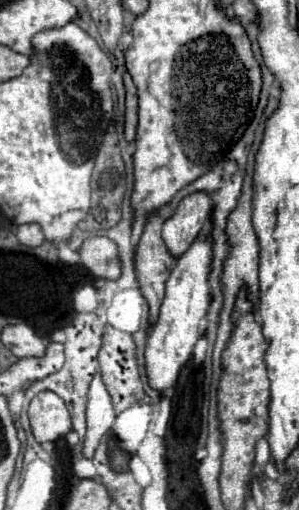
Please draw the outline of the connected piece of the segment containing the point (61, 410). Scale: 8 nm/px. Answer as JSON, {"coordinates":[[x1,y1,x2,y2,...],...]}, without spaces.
{"coordinates":[[50,391,38,393,28,409,32,433,38,443,56,441,70,431,70,413,64,401]]}

